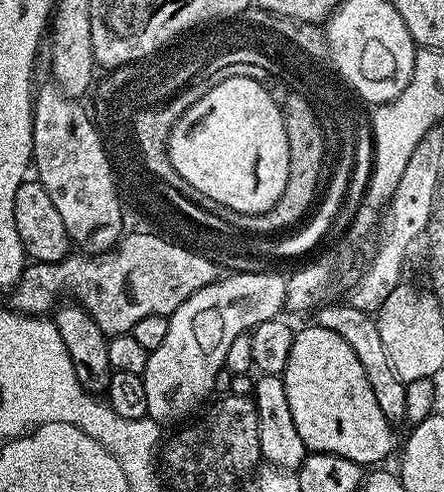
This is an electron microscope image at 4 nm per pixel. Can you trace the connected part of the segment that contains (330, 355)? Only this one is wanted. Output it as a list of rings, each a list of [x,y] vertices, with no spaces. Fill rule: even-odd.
[[[316,323],[310,327],[300,327],[296,331],[293,350],[289,350],[289,362],[282,374],[285,395],[289,398],[289,411],[293,413],[301,442],[305,442],[311,452],[328,452],[364,466],[382,465],[379,463],[390,454],[395,444],[395,436],[391,433],[393,424],[385,418],[385,414],[381,414],[381,406],[377,406],[373,386],[369,386],[369,378],[365,378],[365,366],[361,366],[357,354],[353,354],[353,346],[349,346],[341,334],[325,330]]]

